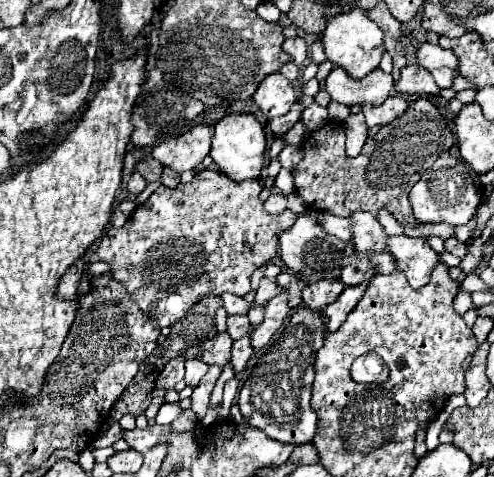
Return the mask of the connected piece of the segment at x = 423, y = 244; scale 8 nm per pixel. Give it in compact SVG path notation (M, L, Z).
M399 235L399 237L389 237L387 249L395 257L397 269L401 269L407 275L411 287L419 289L429 283L431 271L439 263L439 259L427 241Z

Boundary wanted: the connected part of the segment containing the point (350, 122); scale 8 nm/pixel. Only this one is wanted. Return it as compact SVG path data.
M363 113L349 115L345 119L345 133L347 133L347 155L357 157L361 147L367 141L367 125L363 119Z

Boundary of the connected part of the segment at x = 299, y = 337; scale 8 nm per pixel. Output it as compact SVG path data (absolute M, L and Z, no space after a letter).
M299 307L289 317L277 339L257 359L251 375L245 379L245 385L239 391L239 409L243 419L275 441L303 445L311 443L311 437L315 437L317 417L309 399L315 377L315 353L323 347L325 339L323 325L327 325L327 317L323 317L319 311Z

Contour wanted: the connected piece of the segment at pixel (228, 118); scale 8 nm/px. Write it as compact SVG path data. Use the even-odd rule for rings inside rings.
M231 113L225 115L215 125L213 145L211 145L211 159L219 167L221 173L225 173L233 181L245 181L245 179L259 179L261 167L263 167L263 153L265 153L265 133L261 123L251 113Z

